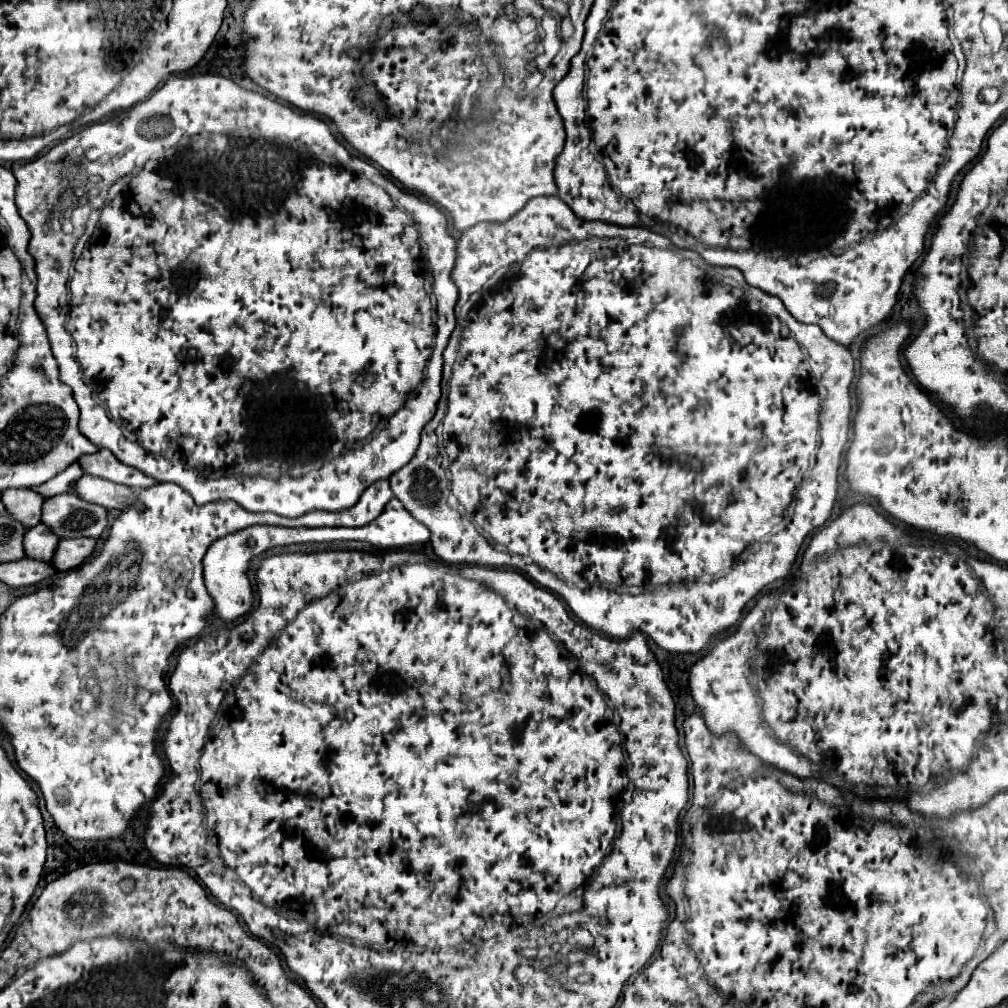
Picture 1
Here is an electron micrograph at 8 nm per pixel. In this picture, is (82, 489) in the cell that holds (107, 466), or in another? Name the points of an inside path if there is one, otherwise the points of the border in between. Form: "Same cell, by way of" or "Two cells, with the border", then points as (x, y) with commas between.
Two cells, with the border (85, 473), (90, 476), (97, 476), (98, 478), (109, 480), (111, 483), (129, 486), (130, 488), (133, 488), (135, 491), (137, 491)

